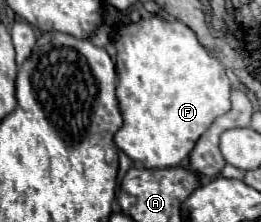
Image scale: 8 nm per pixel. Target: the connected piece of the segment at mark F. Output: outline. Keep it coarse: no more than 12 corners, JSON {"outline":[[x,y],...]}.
{"outline":[[179,20],[115,28],[115,144],[179,166],[231,110],[225,66]]}

